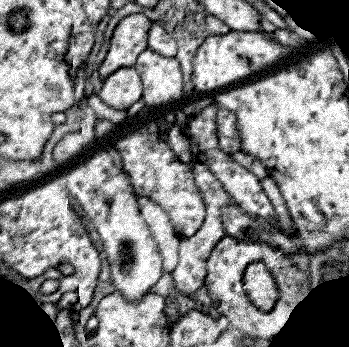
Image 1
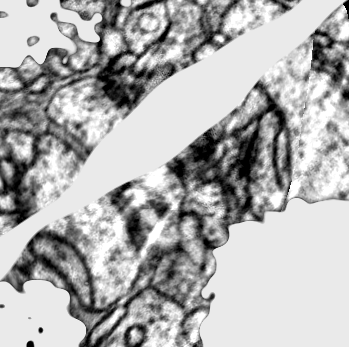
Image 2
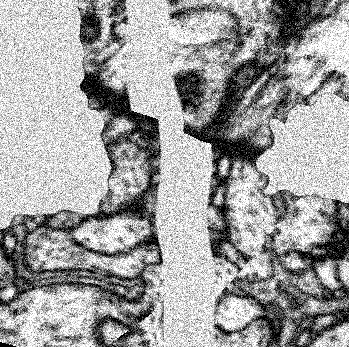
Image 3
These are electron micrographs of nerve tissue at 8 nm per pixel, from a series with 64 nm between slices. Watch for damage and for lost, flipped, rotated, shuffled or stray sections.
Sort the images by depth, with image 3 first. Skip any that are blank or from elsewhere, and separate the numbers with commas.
3, 2, 1

